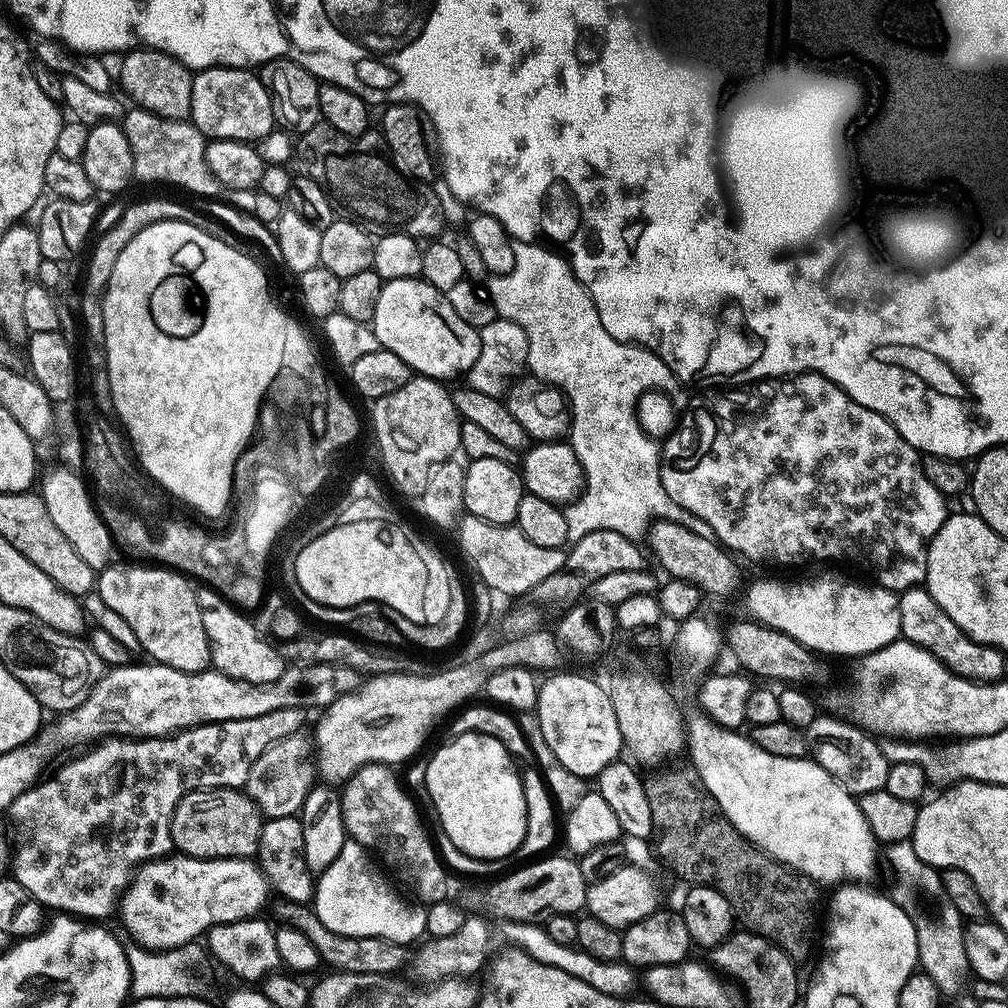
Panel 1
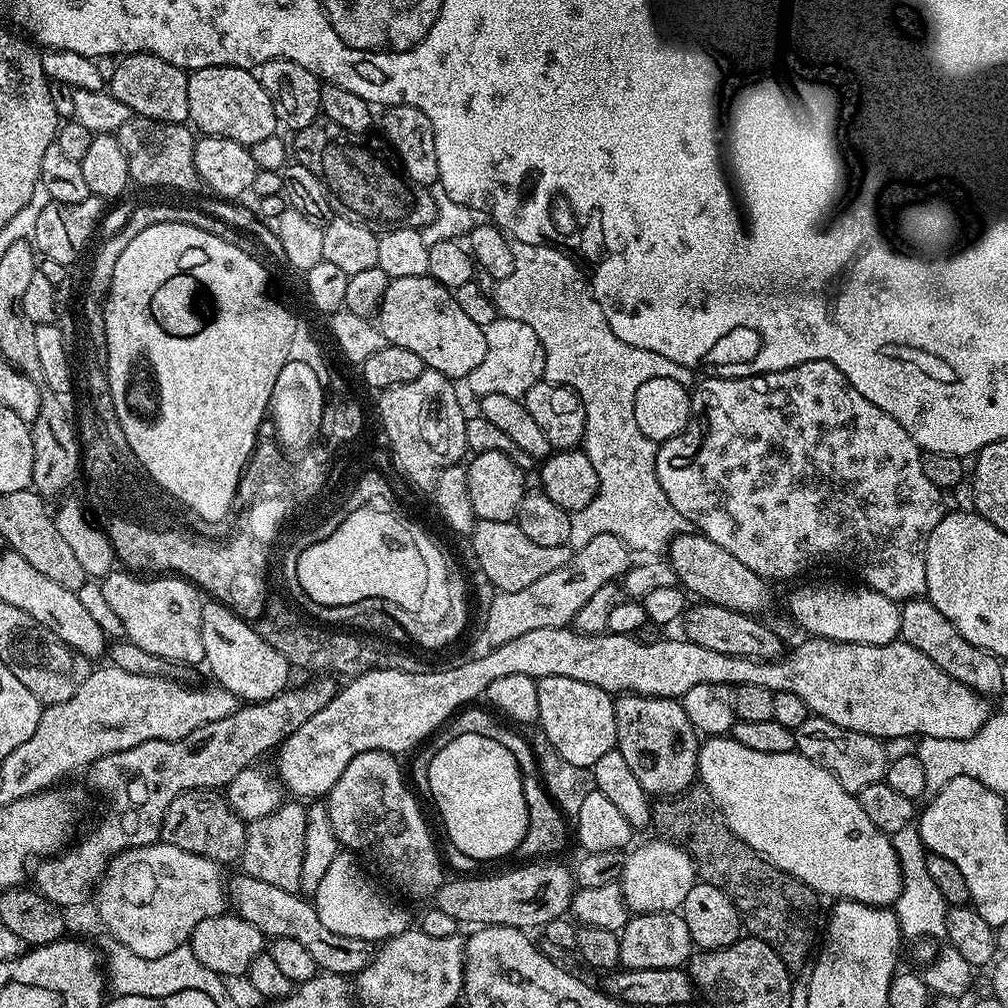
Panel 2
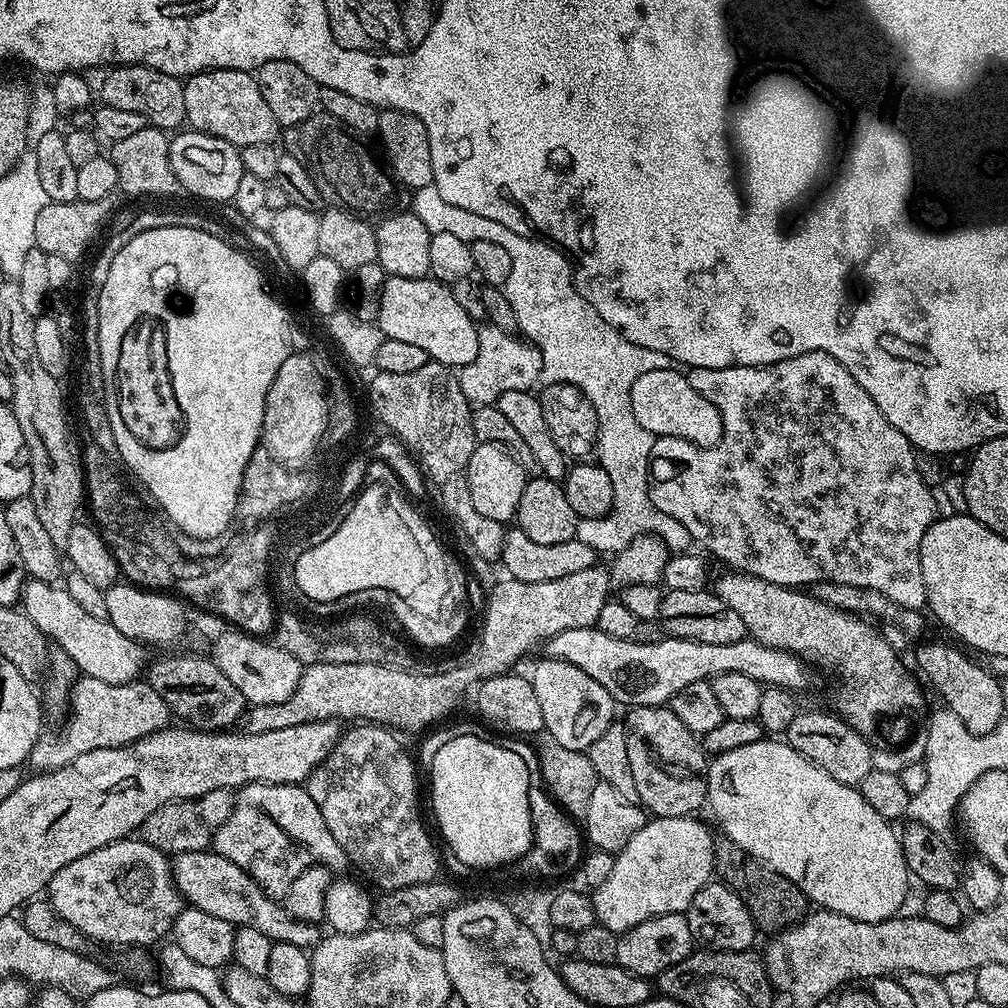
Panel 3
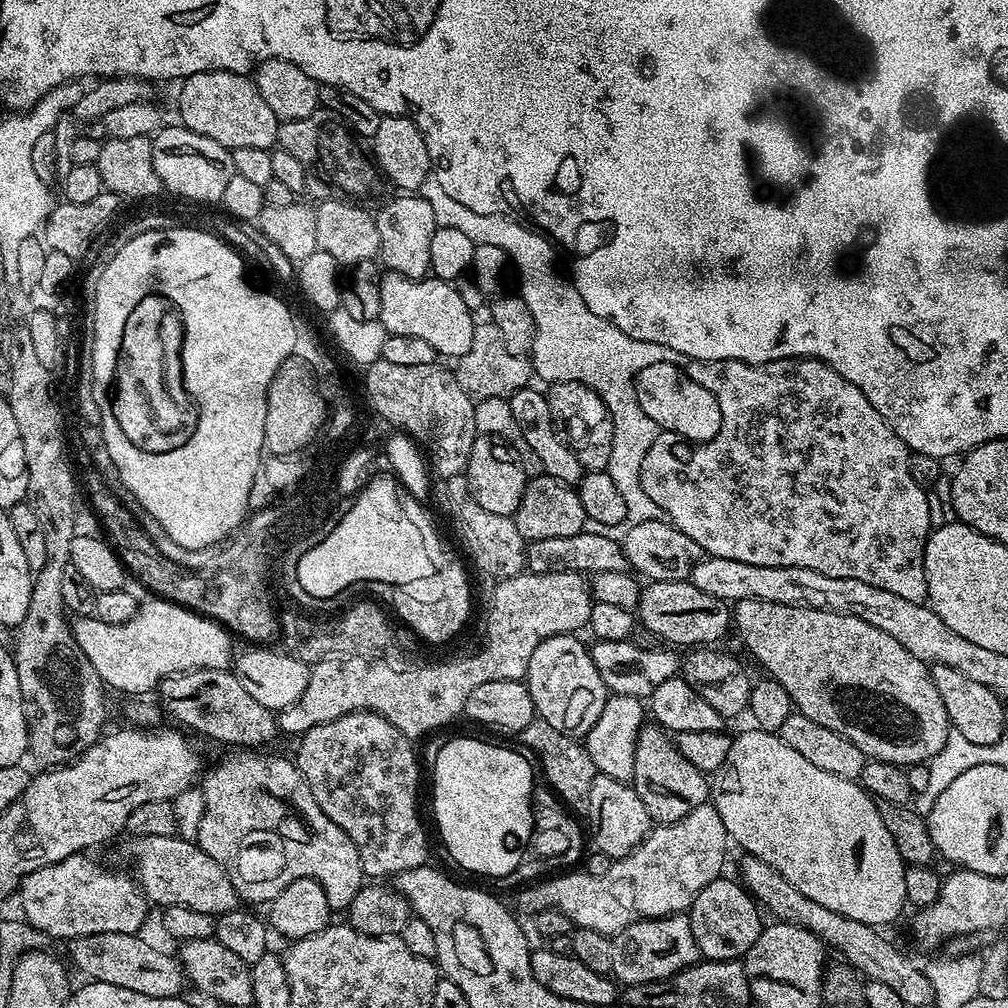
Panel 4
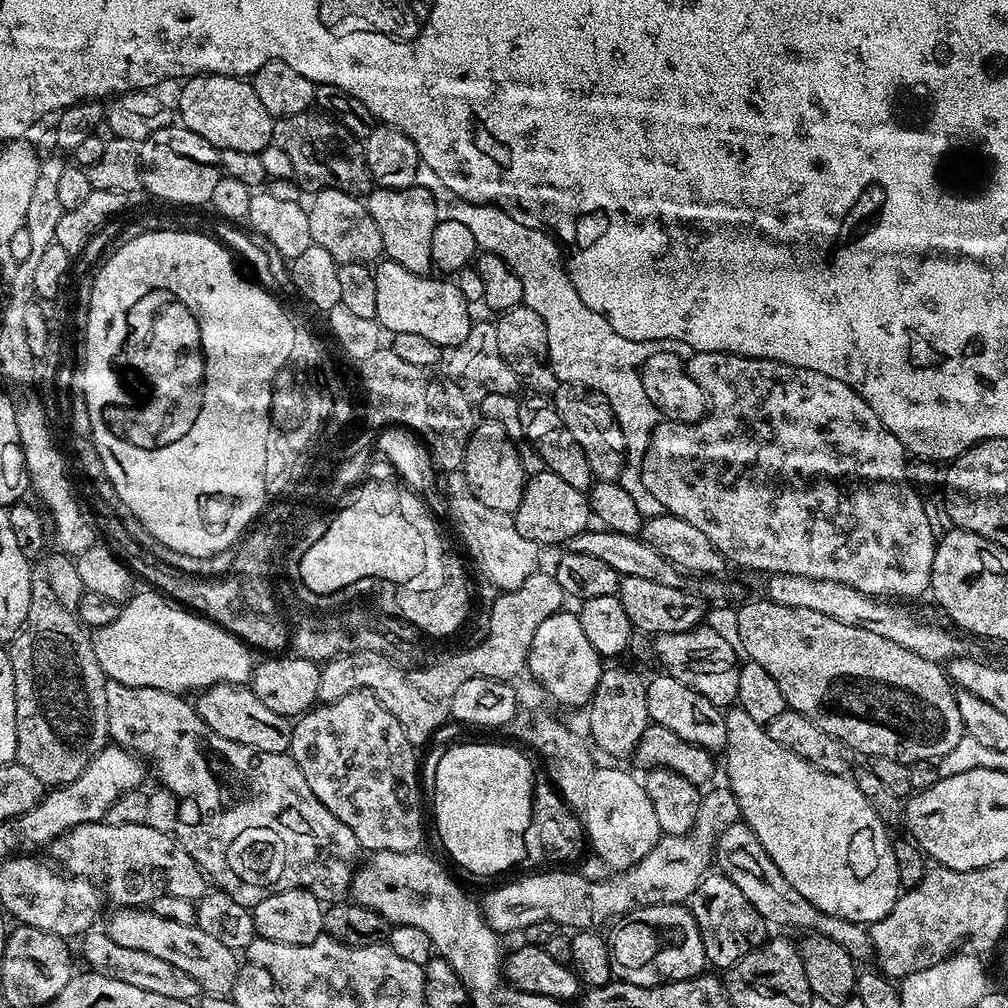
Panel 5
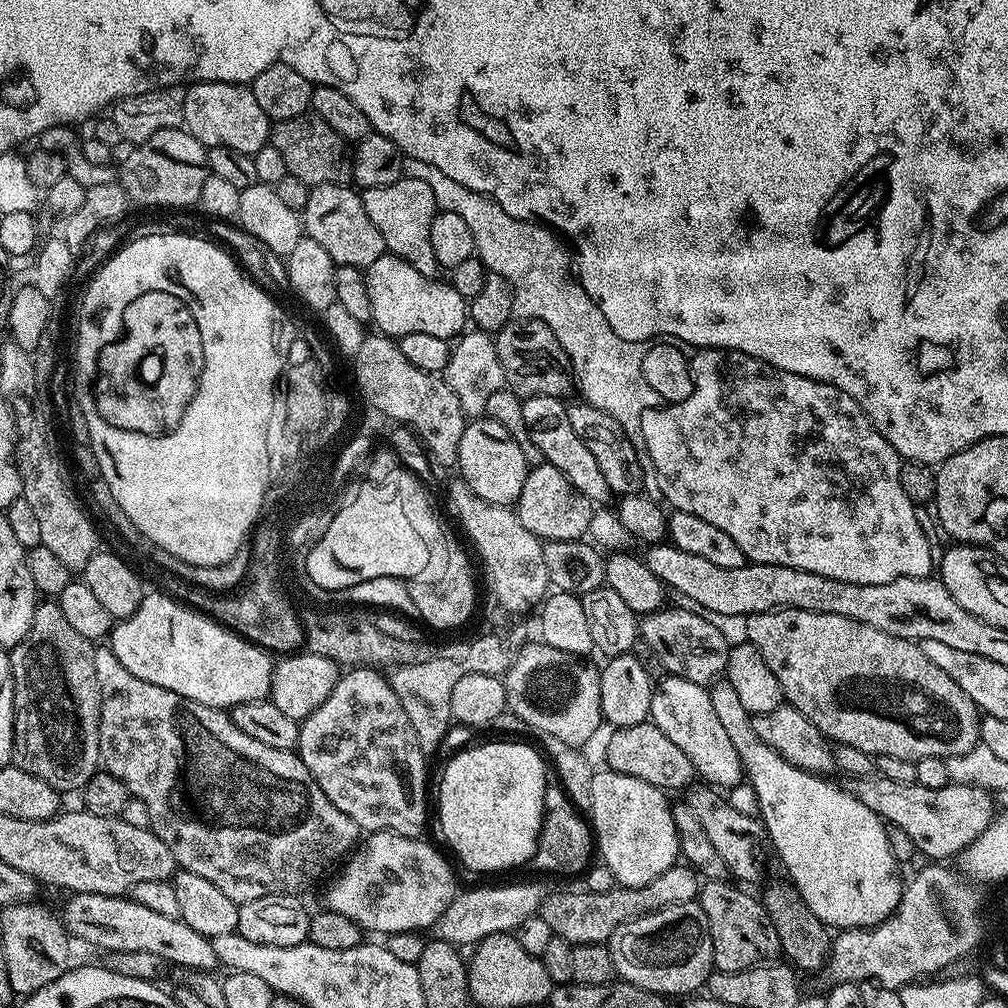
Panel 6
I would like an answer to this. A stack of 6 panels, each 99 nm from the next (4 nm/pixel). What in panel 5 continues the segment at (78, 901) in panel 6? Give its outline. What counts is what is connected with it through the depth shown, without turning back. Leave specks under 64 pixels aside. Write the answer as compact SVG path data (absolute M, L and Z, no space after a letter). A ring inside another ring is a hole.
M120 906L108 920L106 931L118 946L127 946L130 950L146 950L146 954L155 954L157 958L178 966L185 974L190 974L198 982L201 993L210 996L228 996L234 986L241 961L236 960L237 953L230 946L222 946L211 934L206 934L197 924L183 925L160 917L144 906Z

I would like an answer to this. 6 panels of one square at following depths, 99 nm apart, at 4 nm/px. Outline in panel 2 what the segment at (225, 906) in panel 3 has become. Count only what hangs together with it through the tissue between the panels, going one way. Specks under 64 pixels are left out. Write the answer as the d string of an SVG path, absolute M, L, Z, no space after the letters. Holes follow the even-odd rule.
M239 874L227 881L226 896L234 907L235 915L246 923L252 923L260 932L263 932L268 938L294 938L294 942L306 946L310 954L314 957L317 969L325 972L332 972L335 976L345 978L353 977L360 973L365 966L372 961L373 945L362 938L350 938L346 934L334 934L334 930L329 930L322 918L318 918L315 903L311 899L305 898L300 892L291 892L290 890L278 890L278 886L270 886L270 882L262 882L258 878L247 874Z

